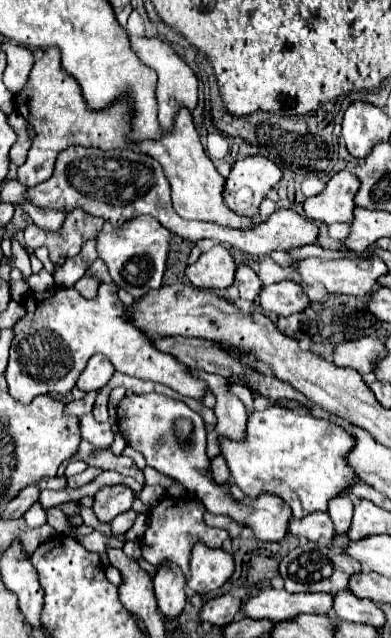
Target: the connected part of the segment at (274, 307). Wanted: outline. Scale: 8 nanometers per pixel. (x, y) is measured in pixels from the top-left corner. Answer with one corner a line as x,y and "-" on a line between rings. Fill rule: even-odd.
282,280
278,284
264,286
260,292
260,306
266,312
274,312
280,316
292,316
302,312
310,304
302,286
292,280

